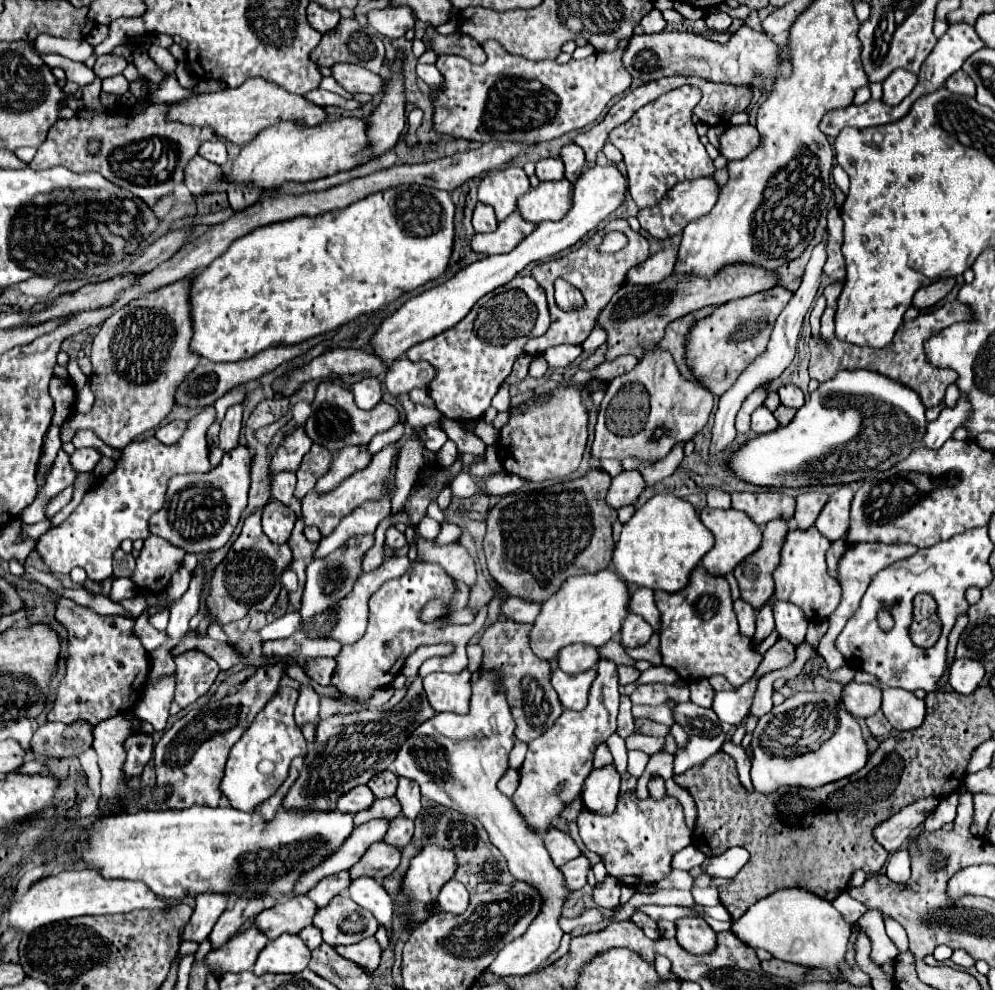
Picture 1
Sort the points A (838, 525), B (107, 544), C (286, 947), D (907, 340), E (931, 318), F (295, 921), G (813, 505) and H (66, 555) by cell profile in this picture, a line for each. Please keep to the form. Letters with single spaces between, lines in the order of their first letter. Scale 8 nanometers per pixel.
A
B H
C
D E
F
G

